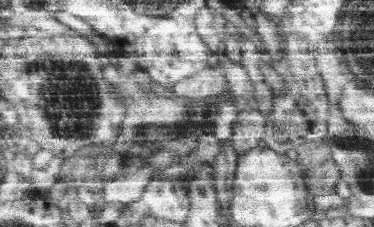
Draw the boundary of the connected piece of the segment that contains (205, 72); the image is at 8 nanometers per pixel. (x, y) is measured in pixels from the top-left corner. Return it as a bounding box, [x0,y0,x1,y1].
[171,50,241,98]

